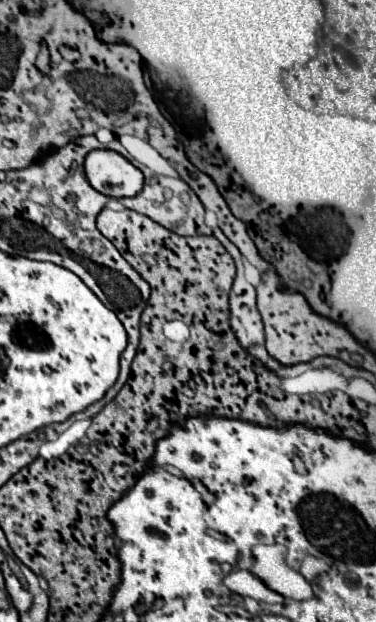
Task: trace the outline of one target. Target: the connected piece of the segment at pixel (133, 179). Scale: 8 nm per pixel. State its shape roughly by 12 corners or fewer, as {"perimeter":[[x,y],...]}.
{"perimeter":[[114,150],[86,156],[86,178],[106,196],[136,196],[144,174]]}

